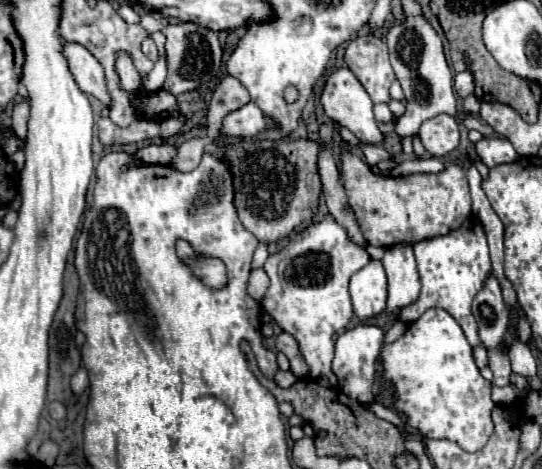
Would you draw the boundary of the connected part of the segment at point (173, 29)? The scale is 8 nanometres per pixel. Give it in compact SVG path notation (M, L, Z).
M178 23L178 25L166 25L162 33L166 35L166 63L168 63L168 77L164 89L170 89L174 95L194 91L200 85L208 83L218 73L222 63L220 61L222 45L214 31L200 27L196 23Z

